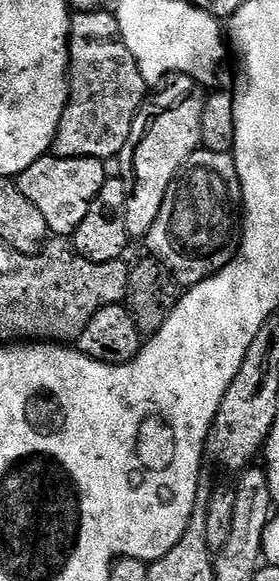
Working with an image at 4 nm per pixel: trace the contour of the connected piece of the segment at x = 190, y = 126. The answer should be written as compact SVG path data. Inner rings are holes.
M184 99L164 111L144 131L140 144L136 147L136 156L132 159L132 175L136 180L130 183L130 194L126 205L125 232L136 239L143 240L154 225L162 209L162 201L176 180L176 176L189 166L192 154L201 150L202 109L204 99Z

